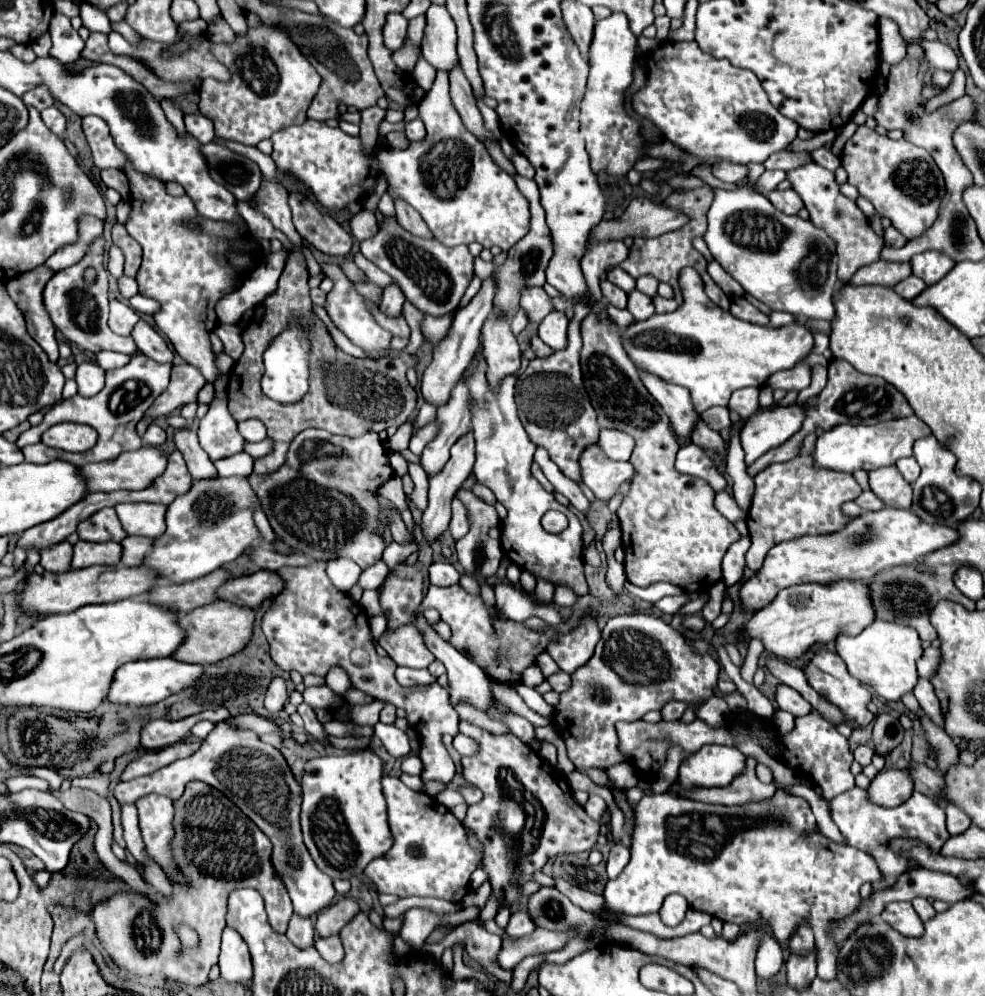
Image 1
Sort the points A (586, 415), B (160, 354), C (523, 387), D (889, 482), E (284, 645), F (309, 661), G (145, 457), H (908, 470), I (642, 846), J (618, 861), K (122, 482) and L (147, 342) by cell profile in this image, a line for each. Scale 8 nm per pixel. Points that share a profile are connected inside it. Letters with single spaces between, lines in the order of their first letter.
A C
B L
D
E F
G K
H
I
J

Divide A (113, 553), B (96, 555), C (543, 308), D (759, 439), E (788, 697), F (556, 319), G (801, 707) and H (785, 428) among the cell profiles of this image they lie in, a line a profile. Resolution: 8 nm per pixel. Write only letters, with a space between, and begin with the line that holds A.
A B
C
D H
E G
F

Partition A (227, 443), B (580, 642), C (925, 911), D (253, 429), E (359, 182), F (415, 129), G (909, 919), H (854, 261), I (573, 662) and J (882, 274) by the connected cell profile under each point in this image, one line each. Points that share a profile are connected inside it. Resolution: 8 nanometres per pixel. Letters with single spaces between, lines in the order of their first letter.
A
B I
C
D
E
F
G
H
J

